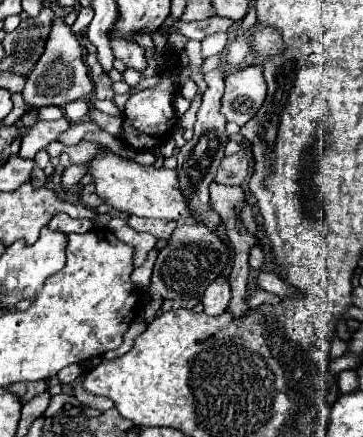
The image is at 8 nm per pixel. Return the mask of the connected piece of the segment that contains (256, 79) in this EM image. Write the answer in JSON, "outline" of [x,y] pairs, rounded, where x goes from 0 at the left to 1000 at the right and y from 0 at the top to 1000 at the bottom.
{"outline":[[[672,153],[623,172],[612,263],[656,286],[683,281],[733,227],[733,185],[716,153]]]}

